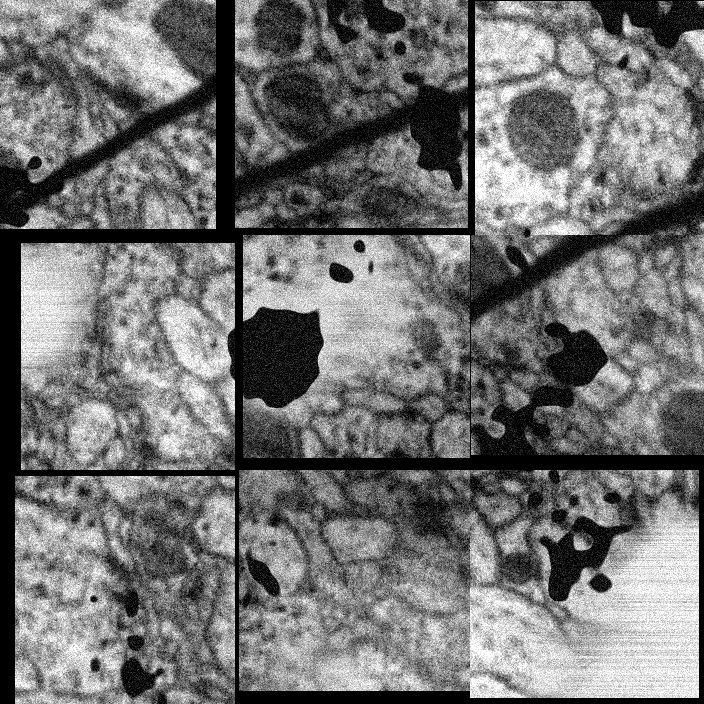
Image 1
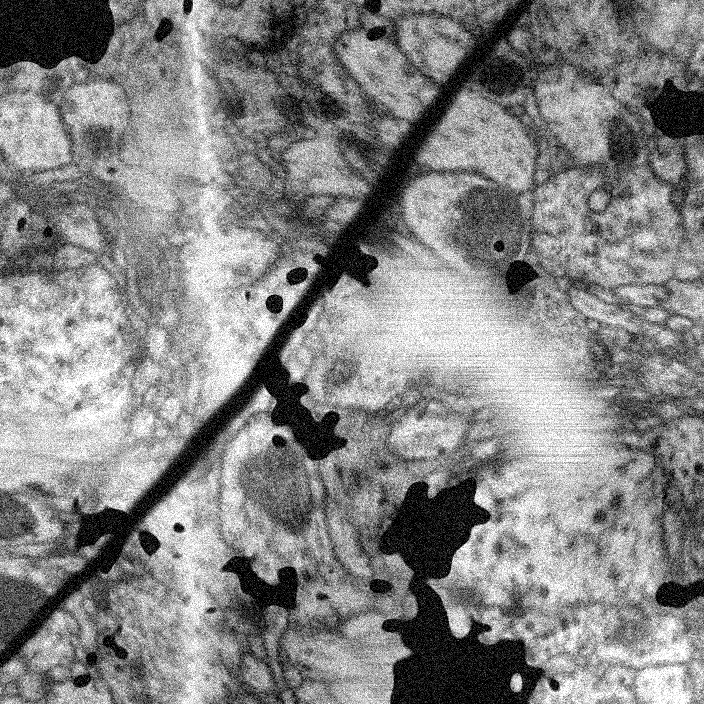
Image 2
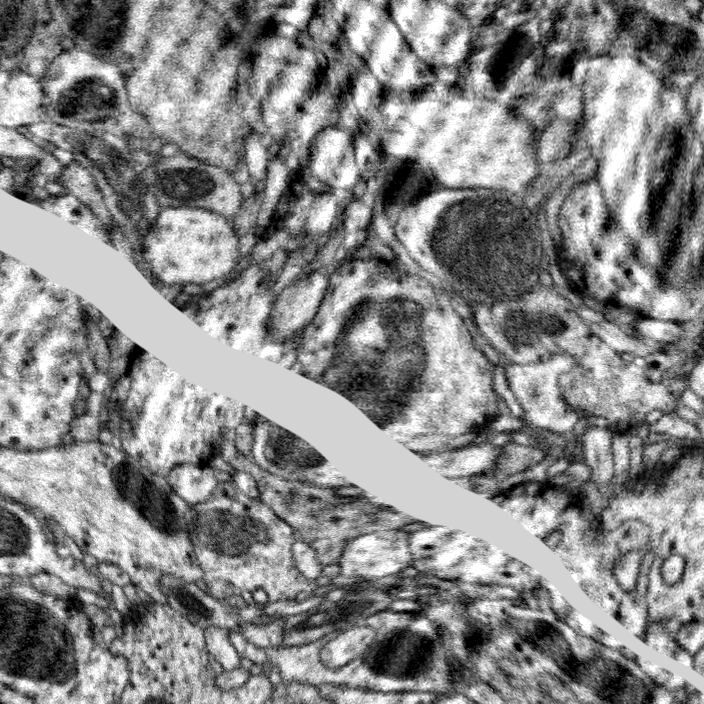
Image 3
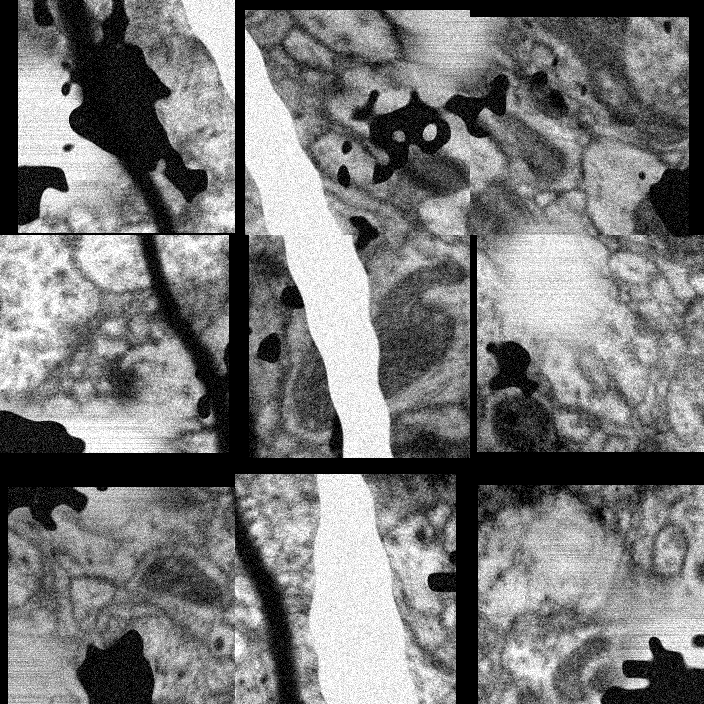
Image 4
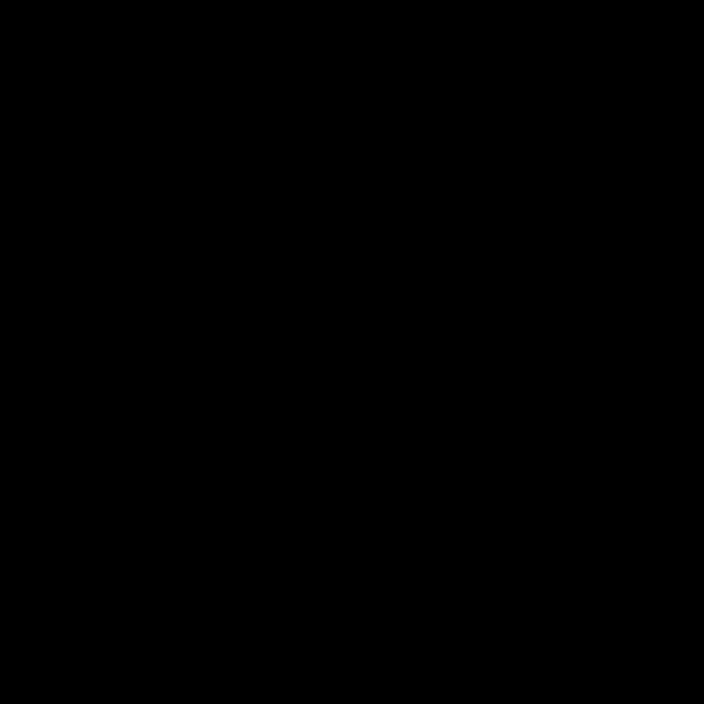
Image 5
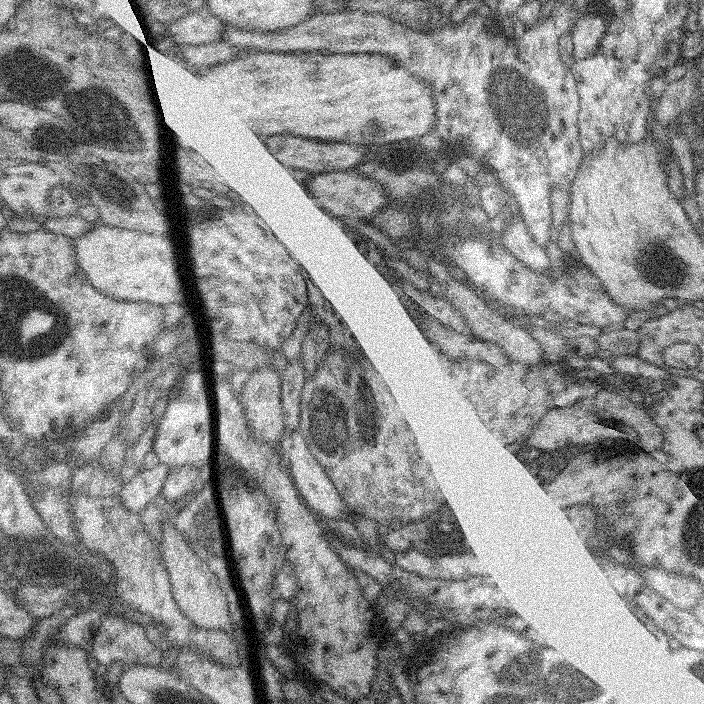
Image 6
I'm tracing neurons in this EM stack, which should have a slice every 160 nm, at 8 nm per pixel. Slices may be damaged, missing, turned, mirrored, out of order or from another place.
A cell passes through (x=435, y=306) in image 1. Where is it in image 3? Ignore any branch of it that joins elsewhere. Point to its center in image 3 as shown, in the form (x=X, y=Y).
(x=472, y=551)

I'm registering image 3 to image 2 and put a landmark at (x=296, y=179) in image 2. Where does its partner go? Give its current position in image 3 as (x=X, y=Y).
(x=306, y=169)

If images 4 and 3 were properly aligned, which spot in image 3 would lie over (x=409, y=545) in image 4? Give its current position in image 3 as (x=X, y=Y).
(x=356, y=549)

